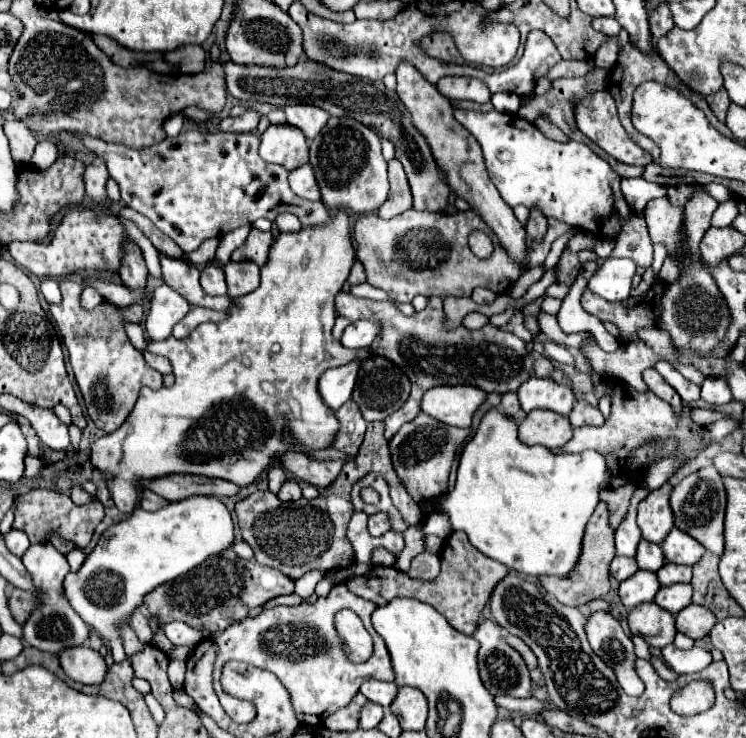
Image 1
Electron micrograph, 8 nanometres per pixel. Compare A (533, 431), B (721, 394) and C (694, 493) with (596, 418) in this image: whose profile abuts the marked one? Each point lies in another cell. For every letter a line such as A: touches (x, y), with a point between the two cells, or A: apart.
A: touches (570, 422)
B: apart
C: apart

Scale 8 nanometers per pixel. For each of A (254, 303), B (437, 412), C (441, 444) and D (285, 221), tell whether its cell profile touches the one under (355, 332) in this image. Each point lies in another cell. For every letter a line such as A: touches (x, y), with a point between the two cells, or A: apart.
A: touches (352, 348)
B: apart
C: apart
D: apart

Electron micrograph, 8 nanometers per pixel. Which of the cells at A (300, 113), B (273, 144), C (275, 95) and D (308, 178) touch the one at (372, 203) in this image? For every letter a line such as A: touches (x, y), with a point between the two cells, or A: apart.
A: touches (320, 130)
B: touches (308, 151)
C: touches (359, 122)
D: touches (316, 179)

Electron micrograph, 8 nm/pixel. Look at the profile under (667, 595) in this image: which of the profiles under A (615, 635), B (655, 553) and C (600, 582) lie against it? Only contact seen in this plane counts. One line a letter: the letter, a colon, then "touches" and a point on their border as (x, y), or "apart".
A: apart
B: apart
C: apart

